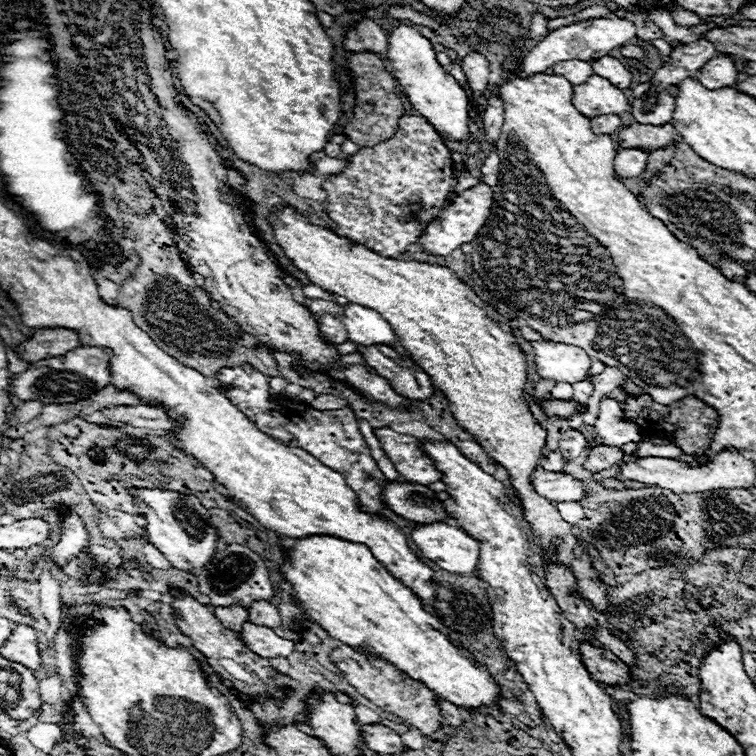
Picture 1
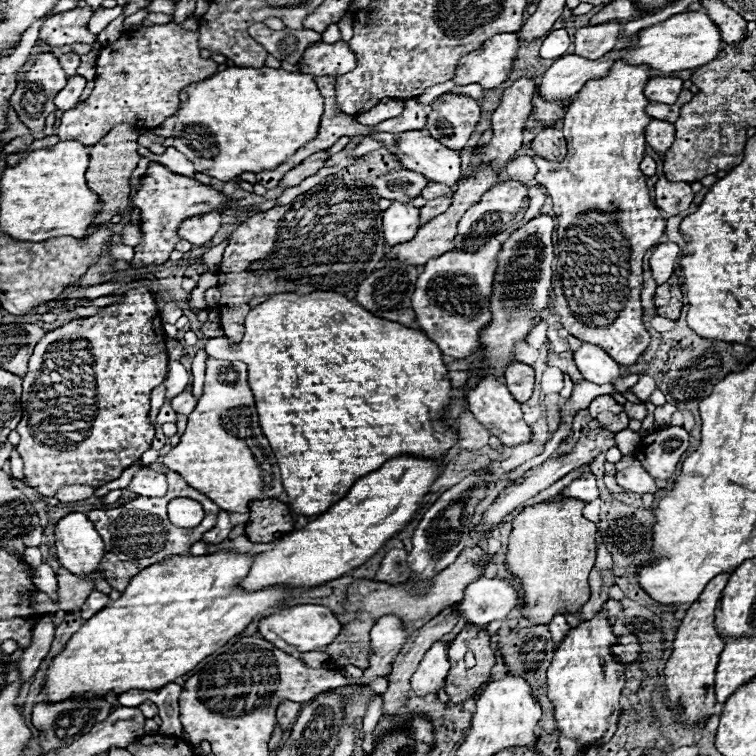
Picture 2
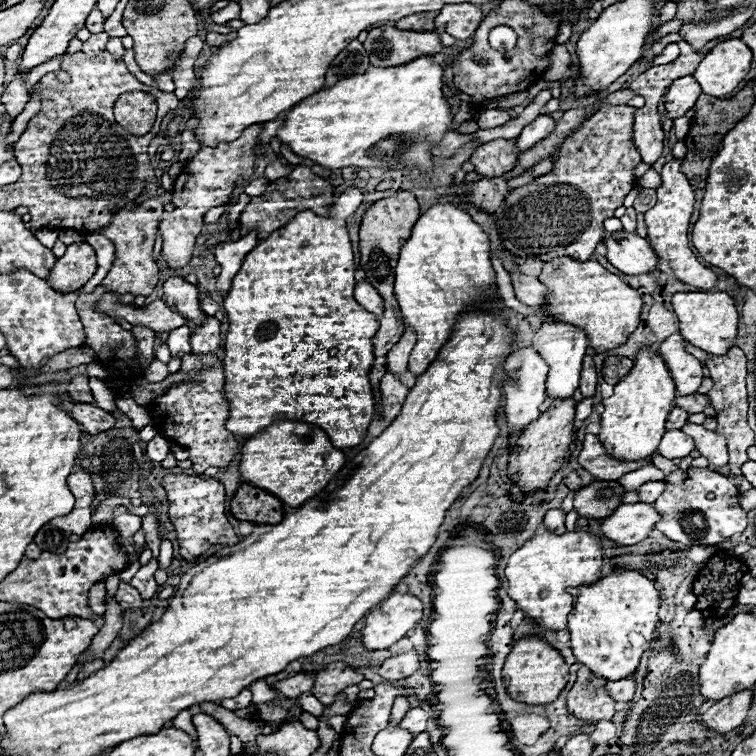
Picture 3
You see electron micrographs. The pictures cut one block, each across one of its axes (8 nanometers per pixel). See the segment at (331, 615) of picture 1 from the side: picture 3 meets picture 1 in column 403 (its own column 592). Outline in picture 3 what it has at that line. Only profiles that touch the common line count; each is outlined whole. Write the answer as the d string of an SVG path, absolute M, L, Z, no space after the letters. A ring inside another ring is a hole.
M640 570L610 572L594 584L580 586L572 614L568 616L570 648L576 660L606 680L628 678L636 672L640 656L650 648L656 630L660 594L656 582Z

